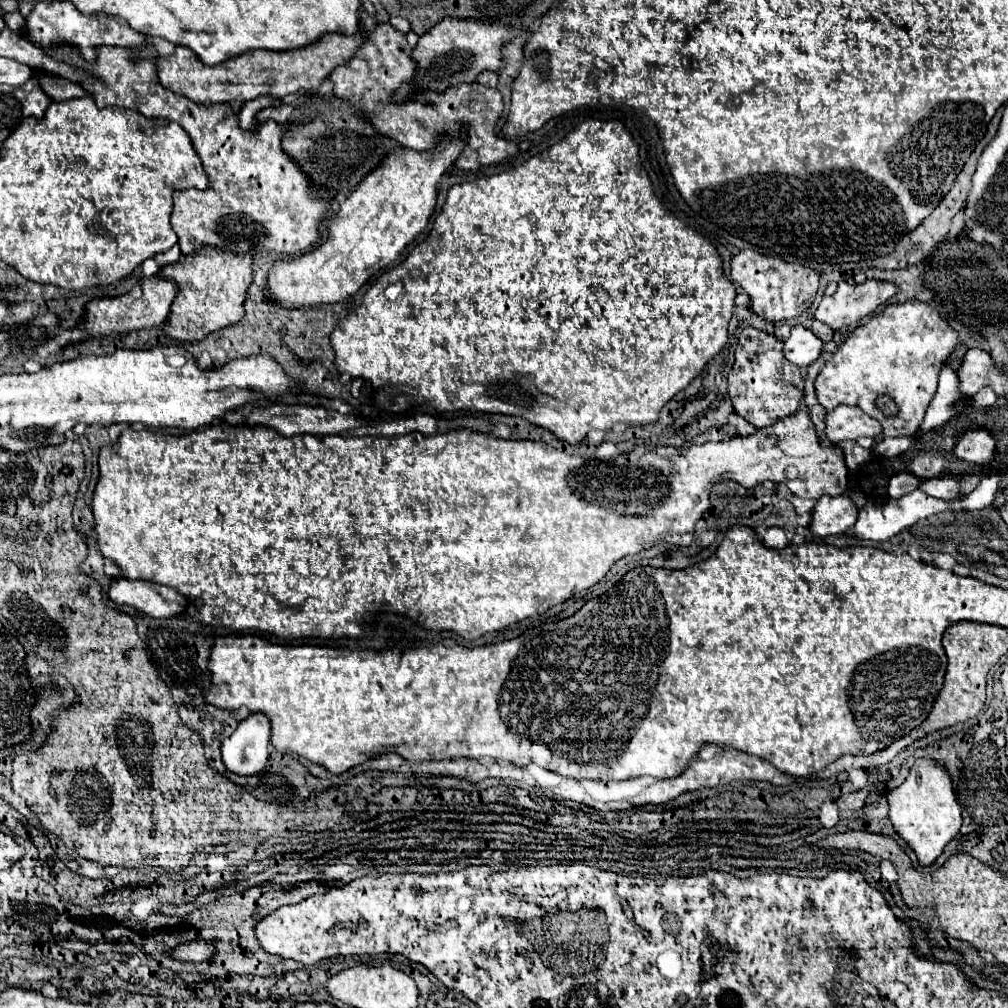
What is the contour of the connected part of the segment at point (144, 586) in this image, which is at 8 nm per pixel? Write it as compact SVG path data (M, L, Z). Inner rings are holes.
M115 577L109 585L107 595L113 603L135 607L153 617L173 617L185 609L185 601L175 589L143 579L127 581Z

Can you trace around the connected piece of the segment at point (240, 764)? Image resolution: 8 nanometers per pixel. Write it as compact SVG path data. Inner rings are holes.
M251 713L221 745L221 757L229 771L239 775L259 773L269 759L271 721L265 713Z

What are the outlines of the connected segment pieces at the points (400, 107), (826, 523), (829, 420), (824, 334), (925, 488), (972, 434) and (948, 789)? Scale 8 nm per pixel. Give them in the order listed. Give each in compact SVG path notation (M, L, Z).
M381 23L363 45L363 59L357 57L329 75L333 81L335 97L347 101L349 105L361 109L361 115L385 137L415 149L425 151L433 147L439 135L455 137L459 133L459 123L469 123L469 143L463 153L457 157L455 167L459 169L479 169L491 163L499 163L505 157L511 157L519 151L515 141L507 141L497 135L495 123L503 113L501 93L497 89L485 87L477 81L449 85L445 91L423 91L413 93L407 101L395 103L393 97L401 85L413 83L417 71L417 61L411 57L411 47L403 33L395 31L389 23Z
M849 491L837 497L821 497L813 507L813 519L809 527L819 537L847 533L853 529L857 513L859 507L855 505Z
M839 405L833 411L827 411L825 425L825 437L831 443L841 443L857 437L877 437L881 433L881 425L877 421L873 421L861 409L847 405Z
M813 321L813 325L811 325L811 331L817 335L817 337L821 337L821 341L831 341L833 339L833 329L829 327L829 325L825 325L825 323L821 323L821 321Z
M943 475L943 477L923 481L919 485L919 489L931 497L937 497L943 501L953 501L959 497L959 489L961 489L959 485L961 485L959 475Z
M971 429L965 431L955 449L953 455L961 461L973 461L977 465L989 465L993 461L993 437L987 429Z
M929 757L917 759L909 769L909 775L903 781L903 785L887 793L887 801L889 801L889 819L893 821L897 833L917 853L917 859L923 865L933 863L961 827L961 807L953 791L951 775L941 761Z

